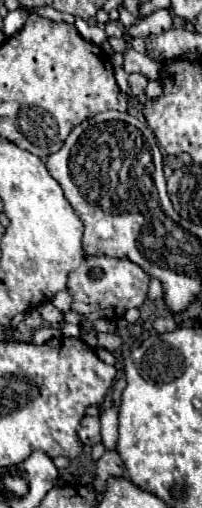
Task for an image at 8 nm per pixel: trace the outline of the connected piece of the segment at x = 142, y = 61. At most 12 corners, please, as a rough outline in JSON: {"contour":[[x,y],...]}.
{"contour":[[133,48],[123,52],[123,70],[157,80],[161,64]]}

